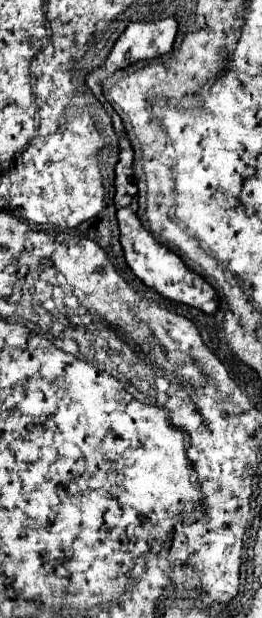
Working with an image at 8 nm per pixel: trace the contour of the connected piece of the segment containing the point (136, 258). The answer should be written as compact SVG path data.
M132 205L118 209L118 223L120 223L120 243L122 243L122 249L126 255L126 263L148 287L156 289L158 293L162 293L164 297L168 297L172 301L180 301L180 303L186 303L190 307L198 307L208 315L214 315L218 311L220 301L216 297L214 287L210 283L206 283L204 277L200 277L196 271L190 271L176 253L172 253L164 245L160 245L142 227Z

